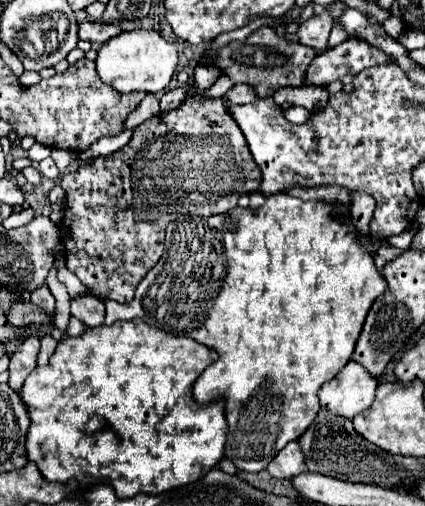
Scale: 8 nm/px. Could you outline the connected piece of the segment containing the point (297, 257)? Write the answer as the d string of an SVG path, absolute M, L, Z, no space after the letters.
M278 192L274 196L270 196L266 200L264 206L252 210L252 208L236 208L230 210L226 214L216 214L210 216L206 220L174 220L166 226L166 240L164 240L164 254L158 260L158 264L144 276L144 280L138 284L136 288L136 296L132 302L126 304L118 304L112 300L106 300L106 320L104 324L112 324L116 320L134 320L140 318L150 326L156 326L164 332L172 332L178 336L188 336L196 342L214 346L220 354L220 358L208 366L200 378L194 384L194 398L198 402L210 402L214 398L224 396L226 398L226 420L228 420L228 440L226 440L226 458L232 460L236 464L238 470L244 472L260 472L264 470L270 460L292 440L298 440L308 426L314 422L316 414L320 412L320 404L318 404L318 390L324 382L332 380L332 376L336 376L346 362L350 360L352 352L354 352L354 344L358 340L358 334L362 330L364 318L372 306L372 302L386 290L386 280L382 276L382 272L376 268L374 258L368 250L364 250L364 244L358 240L358 230L352 224L352 216L350 216L350 208L348 204L336 200L336 202L328 202L328 200L300 200L294 198L290 194Z

